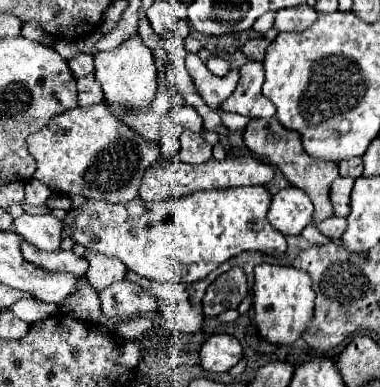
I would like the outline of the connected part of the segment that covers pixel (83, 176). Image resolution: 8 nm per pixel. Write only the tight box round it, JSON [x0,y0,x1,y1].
[28,105,160,203]

